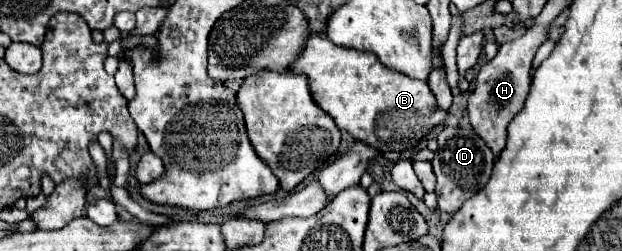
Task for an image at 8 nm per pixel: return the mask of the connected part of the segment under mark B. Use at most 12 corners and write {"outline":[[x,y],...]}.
{"outline":[[312,34],[292,72],[340,130],[404,152],[444,124],[426,82]]}

